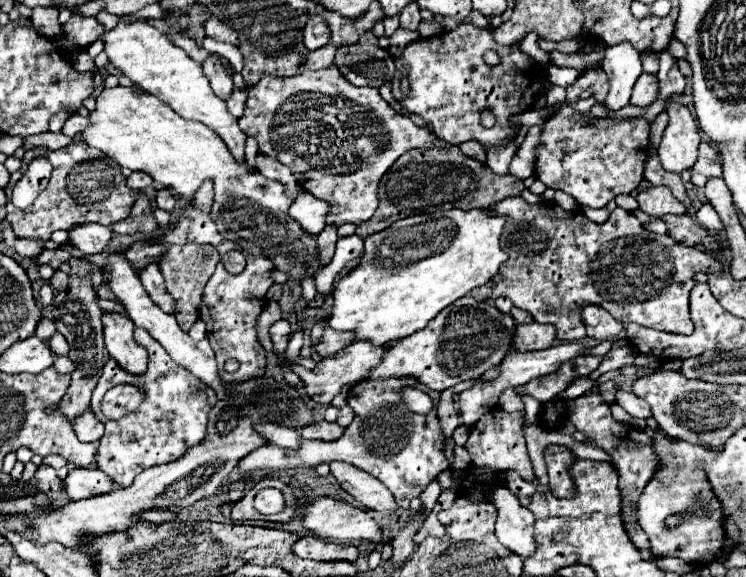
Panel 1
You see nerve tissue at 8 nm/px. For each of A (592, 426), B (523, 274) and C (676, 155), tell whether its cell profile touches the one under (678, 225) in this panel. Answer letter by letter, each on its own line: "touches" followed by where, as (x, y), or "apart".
A: apart
B: touches (690, 245)
C: apart

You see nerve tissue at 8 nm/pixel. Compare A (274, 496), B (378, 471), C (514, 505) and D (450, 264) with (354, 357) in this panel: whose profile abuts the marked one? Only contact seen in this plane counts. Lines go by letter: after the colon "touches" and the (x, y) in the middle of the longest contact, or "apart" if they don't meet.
A: apart
B: touches (360, 380)
C: apart
D: touches (372, 342)

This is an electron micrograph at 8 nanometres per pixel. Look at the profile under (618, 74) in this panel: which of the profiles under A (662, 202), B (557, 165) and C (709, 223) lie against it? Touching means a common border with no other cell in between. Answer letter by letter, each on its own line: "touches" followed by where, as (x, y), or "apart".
A: apart
B: touches (608, 82)
C: apart

